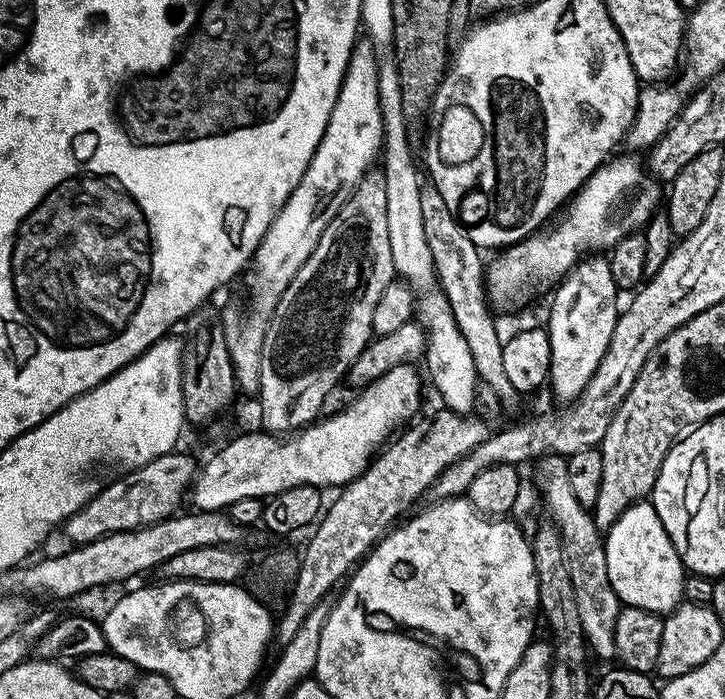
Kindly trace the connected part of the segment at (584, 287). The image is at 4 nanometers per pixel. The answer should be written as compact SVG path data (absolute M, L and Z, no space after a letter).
M589 254L575 264L559 281L552 296L552 309L548 312L546 331L550 338L550 370L547 383L560 402L571 402L582 394L590 378L598 370L598 362L614 338L614 326L618 315L616 295L618 289L614 274L610 274L608 257Z

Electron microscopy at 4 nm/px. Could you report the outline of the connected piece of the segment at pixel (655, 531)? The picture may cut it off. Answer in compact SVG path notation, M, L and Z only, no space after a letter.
M651 502L630 506L618 522L606 530L603 541L610 586L614 586L621 605L667 614L681 603L686 569Z

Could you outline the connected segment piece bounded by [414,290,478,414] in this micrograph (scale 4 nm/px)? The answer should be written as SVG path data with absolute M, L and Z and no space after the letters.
M433 290L414 304L414 316L426 333L426 361L428 360L428 376L431 387L438 389L444 399L445 408L451 412L468 414L474 406L474 394L478 377L474 358L470 358L470 346L466 346L466 338L458 330L454 322L454 314L450 310L450 302L443 292Z

